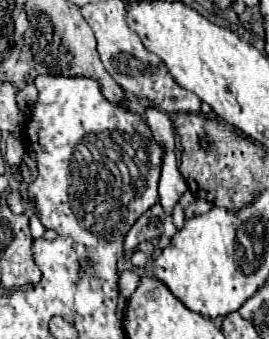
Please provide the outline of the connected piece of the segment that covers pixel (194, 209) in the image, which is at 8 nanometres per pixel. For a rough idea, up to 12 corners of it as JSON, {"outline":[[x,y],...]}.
{"outline":[[195,199],[185,209],[185,219],[207,213],[211,201]]}

